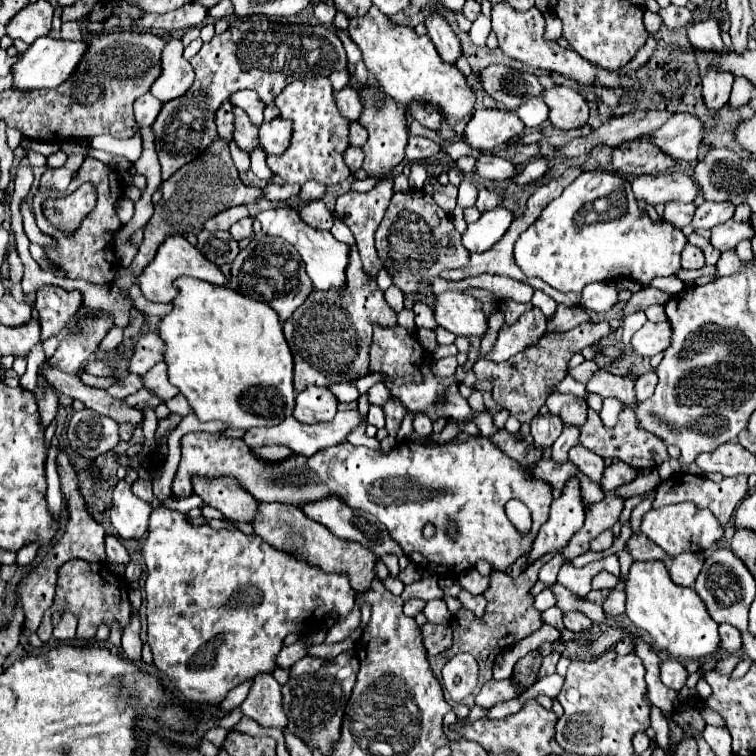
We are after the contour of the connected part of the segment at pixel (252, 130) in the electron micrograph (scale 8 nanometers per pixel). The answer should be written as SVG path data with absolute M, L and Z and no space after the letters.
M233 109L235 115L235 127L233 127L233 141L237 143L237 147L245 153L253 153L257 147L261 147L259 143L259 127L251 123L251 119L247 117L247 113L243 109Z

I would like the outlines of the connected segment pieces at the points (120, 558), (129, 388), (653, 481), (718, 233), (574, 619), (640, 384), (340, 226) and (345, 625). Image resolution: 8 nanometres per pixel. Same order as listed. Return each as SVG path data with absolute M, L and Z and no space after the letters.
M107 535L107 537L105 537L105 551L107 551L107 559L109 559L109 561L129 563L127 549L123 547L123 543L121 543L115 535Z
M132 373L122 379L120 384L108 388L107 393L113 398L124 399L135 394L141 388L143 388L142 377Z
M641 470L639 475L631 482L622 485L616 489L616 494L623 499L628 499L632 496L643 495L656 489L661 483L660 476L657 470Z
M729 219L727 223L721 223L717 227L711 229L711 245L719 251L727 251L727 249L735 249L739 241L743 239L753 239L755 229L751 223L739 223L735 219Z
M567 613L565 617L563 617L563 623L565 623L565 627L567 629L571 629L571 631L589 631L595 623L589 619L589 617L585 617L583 613Z
M649 371L649 373L643 373L641 377L637 377L637 381L635 381L635 399L643 401L643 399L651 397L653 391L655 391L655 385L657 385L655 371Z
M335 219L330 232L338 241L342 243L345 243L349 246L356 244L350 229L340 219Z
M355 601L353 611L349 615L345 615L345 617L339 617L339 621L329 629L325 643L335 643L335 641L347 639L359 625L361 625L361 611L359 601Z

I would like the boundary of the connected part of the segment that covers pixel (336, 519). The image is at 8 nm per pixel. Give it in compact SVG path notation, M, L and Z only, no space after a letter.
M329 495L327 499L319 499L315 503L305 503L303 507L303 513L317 521L317 523L323 523L331 533L335 533L337 537L341 539L349 539L349 541L359 541L363 545L367 545L377 557L385 555L385 553L395 553L397 557L403 555L401 547L389 537L387 529L383 527L383 523L379 523L379 519L375 519L371 513L367 511L361 511L361 509L353 509L349 507L347 503L343 503L343 499L337 499L337 495Z

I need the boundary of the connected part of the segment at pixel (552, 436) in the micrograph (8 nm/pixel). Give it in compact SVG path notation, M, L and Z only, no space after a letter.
M547 413L547 415L539 415L531 421L531 435L535 439L537 447L551 447L555 443L555 439L561 435L563 431L563 421L559 419L559 415Z

